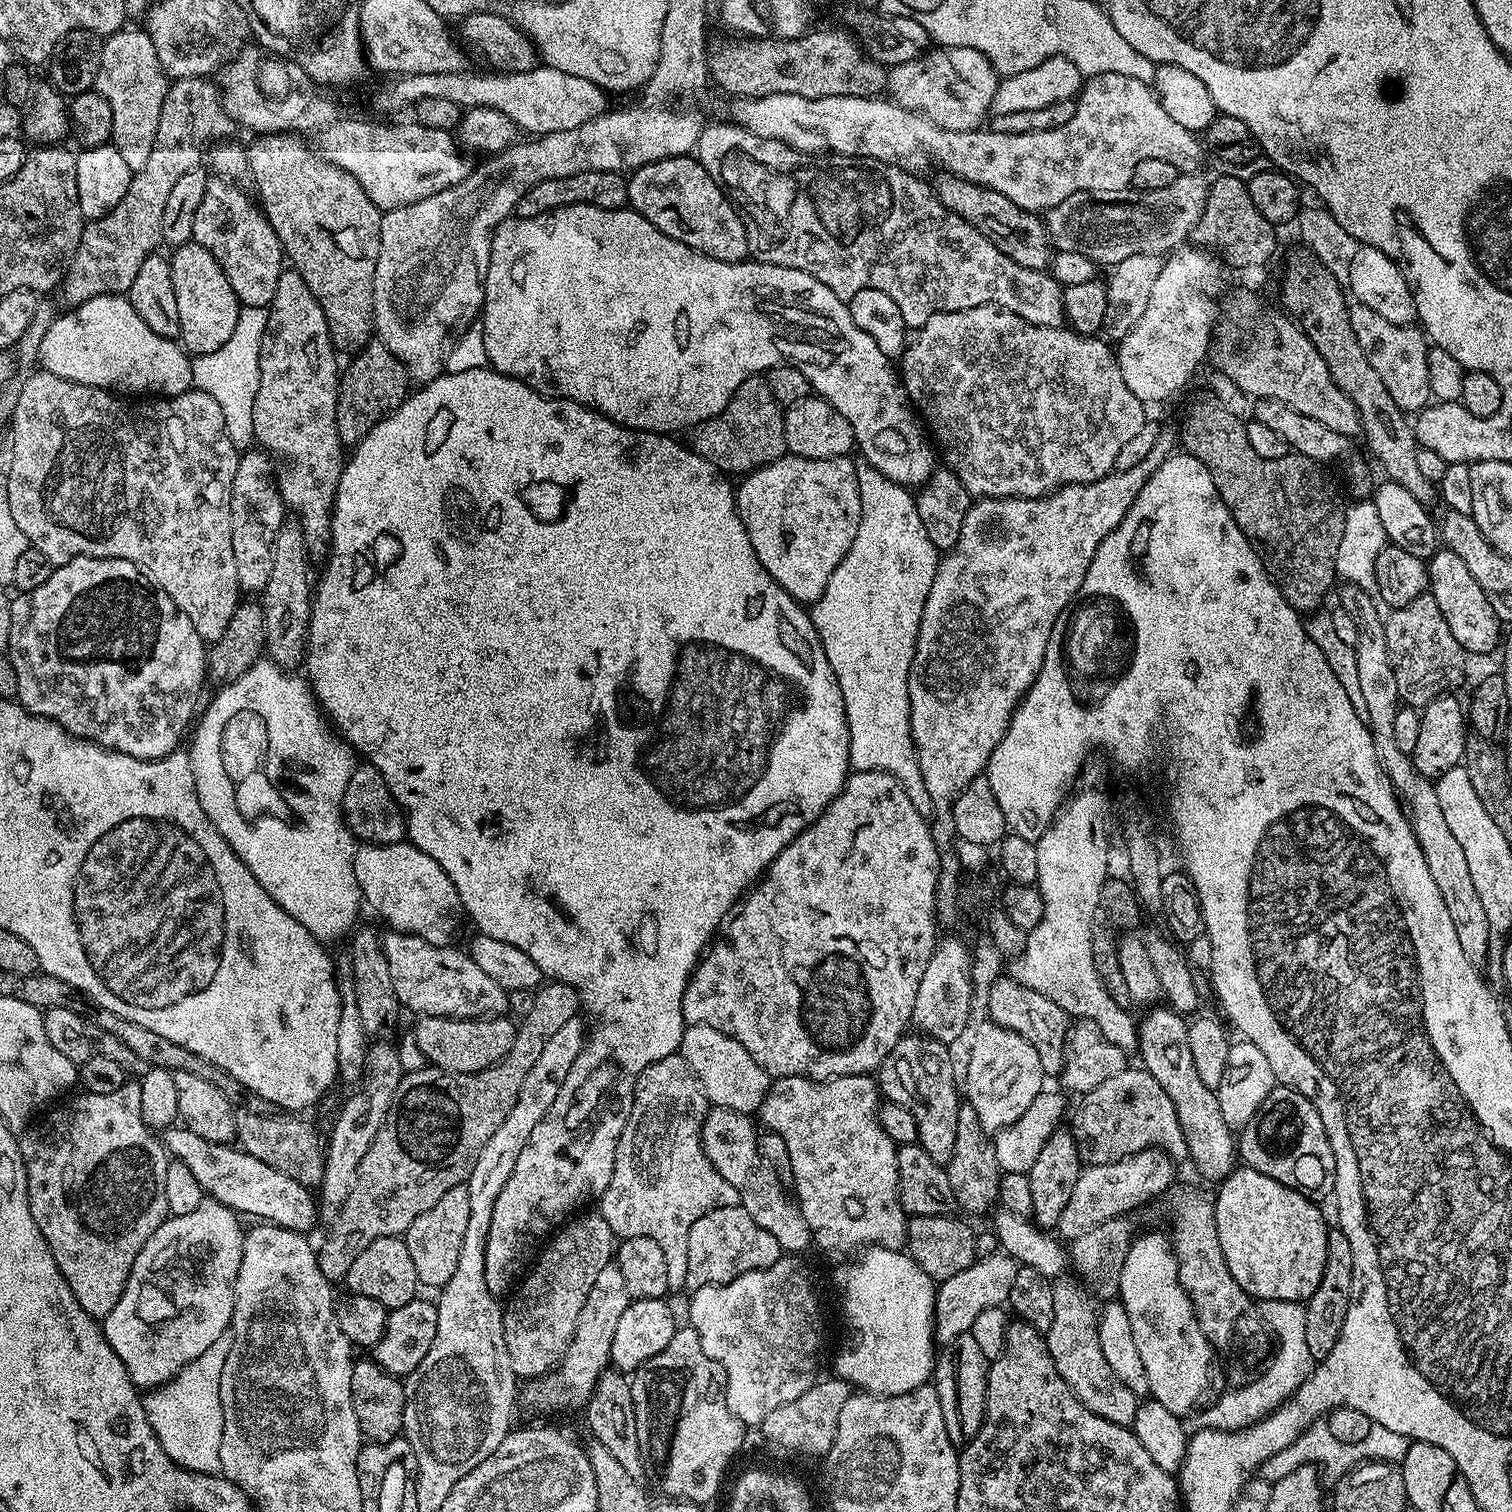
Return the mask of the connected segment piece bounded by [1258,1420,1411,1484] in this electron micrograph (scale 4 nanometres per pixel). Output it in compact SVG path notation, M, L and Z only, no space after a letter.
M1319 1420L1313 1423L1294 1444L1291 1444L1286 1450L1280 1451L1278 1455L1275 1455L1268 1462L1264 1463L1258 1469L1258 1474L1263 1480L1267 1480L1273 1484L1286 1477L1286 1475L1293 1473L1294 1470L1304 1464L1311 1464L1313 1466L1322 1464L1322 1466L1320 1465L1321 1473L1326 1478L1328 1476L1330 1478L1329 1481L1334 1482L1352 1471L1360 1463L1365 1463L1373 1459L1379 1459L1384 1463L1403 1463L1410 1444L1411 1441L1408 1437L1397 1434L1377 1423L1373 1423L1370 1433L1366 1434L1362 1442L1346 1444L1339 1442L1334 1436L1334 1433L1330 1431L1327 1421Z

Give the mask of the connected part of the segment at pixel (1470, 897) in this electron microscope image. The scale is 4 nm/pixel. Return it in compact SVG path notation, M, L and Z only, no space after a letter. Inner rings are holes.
M1341 583L1339 588L1339 607L1344 608L1350 618L1354 618L1354 626L1358 630L1355 647L1358 682L1366 701L1362 712L1372 735L1378 762L1390 778L1392 789L1396 791L1407 811L1408 820L1418 838L1418 846L1422 846L1422 858L1426 858L1426 866L1438 886L1438 894L1442 894L1442 902L1446 902L1446 911L1454 922L1454 930L1458 934L1462 951L1472 964L1483 965L1488 959L1490 922L1486 922L1486 910L1478 899L1478 890L1474 890L1474 881L1470 878L1470 862L1466 862L1462 845L1458 843L1458 838L1454 838L1454 833L1442 814L1435 783L1429 777L1423 776L1416 768L1415 759L1409 753L1398 750L1398 742L1394 742L1394 717L1402 704L1398 694L1398 682L1390 666L1390 650L1386 650L1385 617L1378 614L1373 593L1364 592L1353 584Z

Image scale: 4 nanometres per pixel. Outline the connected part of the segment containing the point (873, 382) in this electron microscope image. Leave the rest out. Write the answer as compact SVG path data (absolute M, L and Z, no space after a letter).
M571 204L537 216L513 214L502 221L496 227L490 246L490 266L484 283L483 320L482 331L488 355L487 363L495 371L502 373L503 376L512 376L516 380L527 382L541 396L587 404L606 418L613 420L615 424L621 424L623 428L636 428L640 432L661 434L680 434L676 433L680 431L683 433L696 424L706 422L718 415L726 406L726 402L734 398L734 390L738 390L738 386L742 386L746 378L767 373L768 369L777 368L783 362L806 374L811 391L828 400L834 411L842 418L846 418L846 422L850 422L858 452L860 448L859 455L867 460L870 466L874 466L874 470L886 474L886 478L890 478L895 484L903 484L909 490L922 486L938 464L938 456L930 443L929 433L912 401L908 399L901 373L894 367L893 361L886 354L882 354L882 350L878 350L874 338L870 338L866 330L858 330L858 326L854 326L854 318L850 318L847 303L839 300L834 290L822 286L818 278L797 268L761 264L760 261L751 258L742 260L739 264L710 258L662 234L658 226L654 226L642 214L632 211L628 206L606 210L589 204Z

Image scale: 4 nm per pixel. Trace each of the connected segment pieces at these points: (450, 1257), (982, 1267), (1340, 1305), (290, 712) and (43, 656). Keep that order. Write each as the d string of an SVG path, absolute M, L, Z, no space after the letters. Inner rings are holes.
M465 1185L454 1186L454 1190L446 1190L430 1210L418 1214L414 1222L410 1222L407 1232L402 1239L406 1242L406 1250L410 1250L410 1259L414 1261L414 1270L418 1274L420 1283L423 1286L434 1286L436 1289L444 1287L446 1282L450 1282L455 1268L458 1267L458 1250L462 1246L462 1237L466 1234L466 1221L470 1218L470 1194Z
M998 1250L990 1254L990 1258L977 1258L973 1264L966 1266L966 1270L954 1274L954 1278L939 1281L936 1290L935 1343L943 1346L954 1342L958 1334L972 1331L974 1318L978 1318L982 1310L1007 1305L1010 1286L1014 1286L1014 1274L1018 1274L1020 1267L1015 1258Z
M1340 1227L1328 1229L1326 1238L1326 1266L1322 1270L1322 1282L1318 1282L1318 1290L1306 1301L1306 1346L1310 1349L1313 1361L1325 1360L1334 1350L1334 1342L1342 1334L1342 1322L1346 1322L1346 1310L1352 1305L1354 1290L1354 1254L1350 1250L1350 1238Z
M262 658L242 678L232 684L223 685L220 693L208 704L208 709L199 717L192 736L192 769L194 782L198 790L198 802L202 802L202 810L210 818L210 822L233 845L234 854L243 856L250 874L258 878L262 890L272 888L274 902L283 902L282 910L294 918L310 934L321 942L336 940L339 936L347 937L353 931L356 920L356 900L358 902L359 884L354 874L354 858L358 841L349 834L348 825L340 821L344 807L344 791L350 782L350 774L354 767L353 749L337 738L331 731L323 728L326 716L322 711L311 687L303 675L285 674L276 664L267 658ZM236 708L260 708L264 716L268 716L268 736L272 736L272 764L280 764L280 772L284 772L284 780L292 780L296 788L304 788L304 796L296 792L296 804L300 804L300 812L304 812L304 828L284 828L284 824L276 824L276 820L264 820L264 824L256 824L256 828L248 828L244 820L240 820L240 812L236 812L236 804L232 804L232 788L228 788L228 776L224 776L224 768L220 768L220 752L216 752L216 744L220 744L220 724L236 712ZM245 840L250 846L241 846L238 841Z
M79 556L53 567L50 578L46 578L42 586L13 595L10 606L10 642L6 657L13 664L18 678L15 699L26 711L61 724L71 736L76 736L79 740L88 740L92 744L110 749L111 752L130 754L139 760L160 760L181 747L180 739L183 738L184 731L186 736L197 715L196 703L200 700L200 687L206 681L206 642L194 630L194 622L190 622L190 618L186 618L186 614L182 614L182 610L174 606L172 599L162 589L155 588L138 570L138 566L134 566L134 562L118 558L99 560L96 556Z

